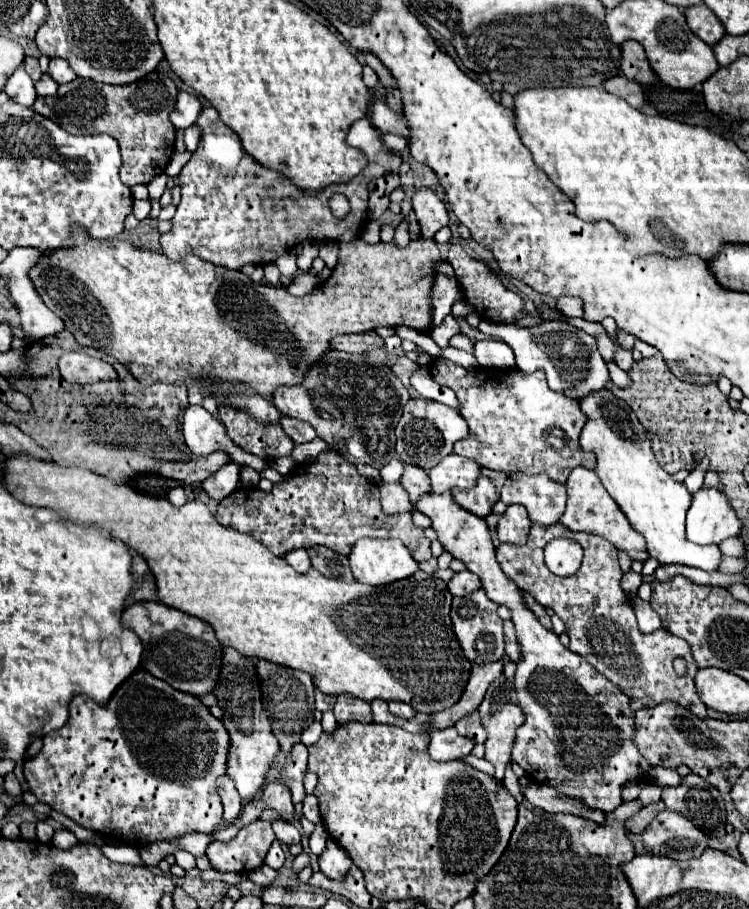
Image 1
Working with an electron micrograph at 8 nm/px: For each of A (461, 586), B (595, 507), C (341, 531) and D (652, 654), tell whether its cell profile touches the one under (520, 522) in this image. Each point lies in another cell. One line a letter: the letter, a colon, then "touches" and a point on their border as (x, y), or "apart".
A: apart
B: apart
C: apart
D: touches (519, 543)

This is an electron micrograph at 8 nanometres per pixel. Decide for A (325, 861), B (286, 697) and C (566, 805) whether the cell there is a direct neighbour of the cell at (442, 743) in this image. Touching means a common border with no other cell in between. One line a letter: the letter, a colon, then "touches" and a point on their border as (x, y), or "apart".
A: apart
B: apart
C: apart

